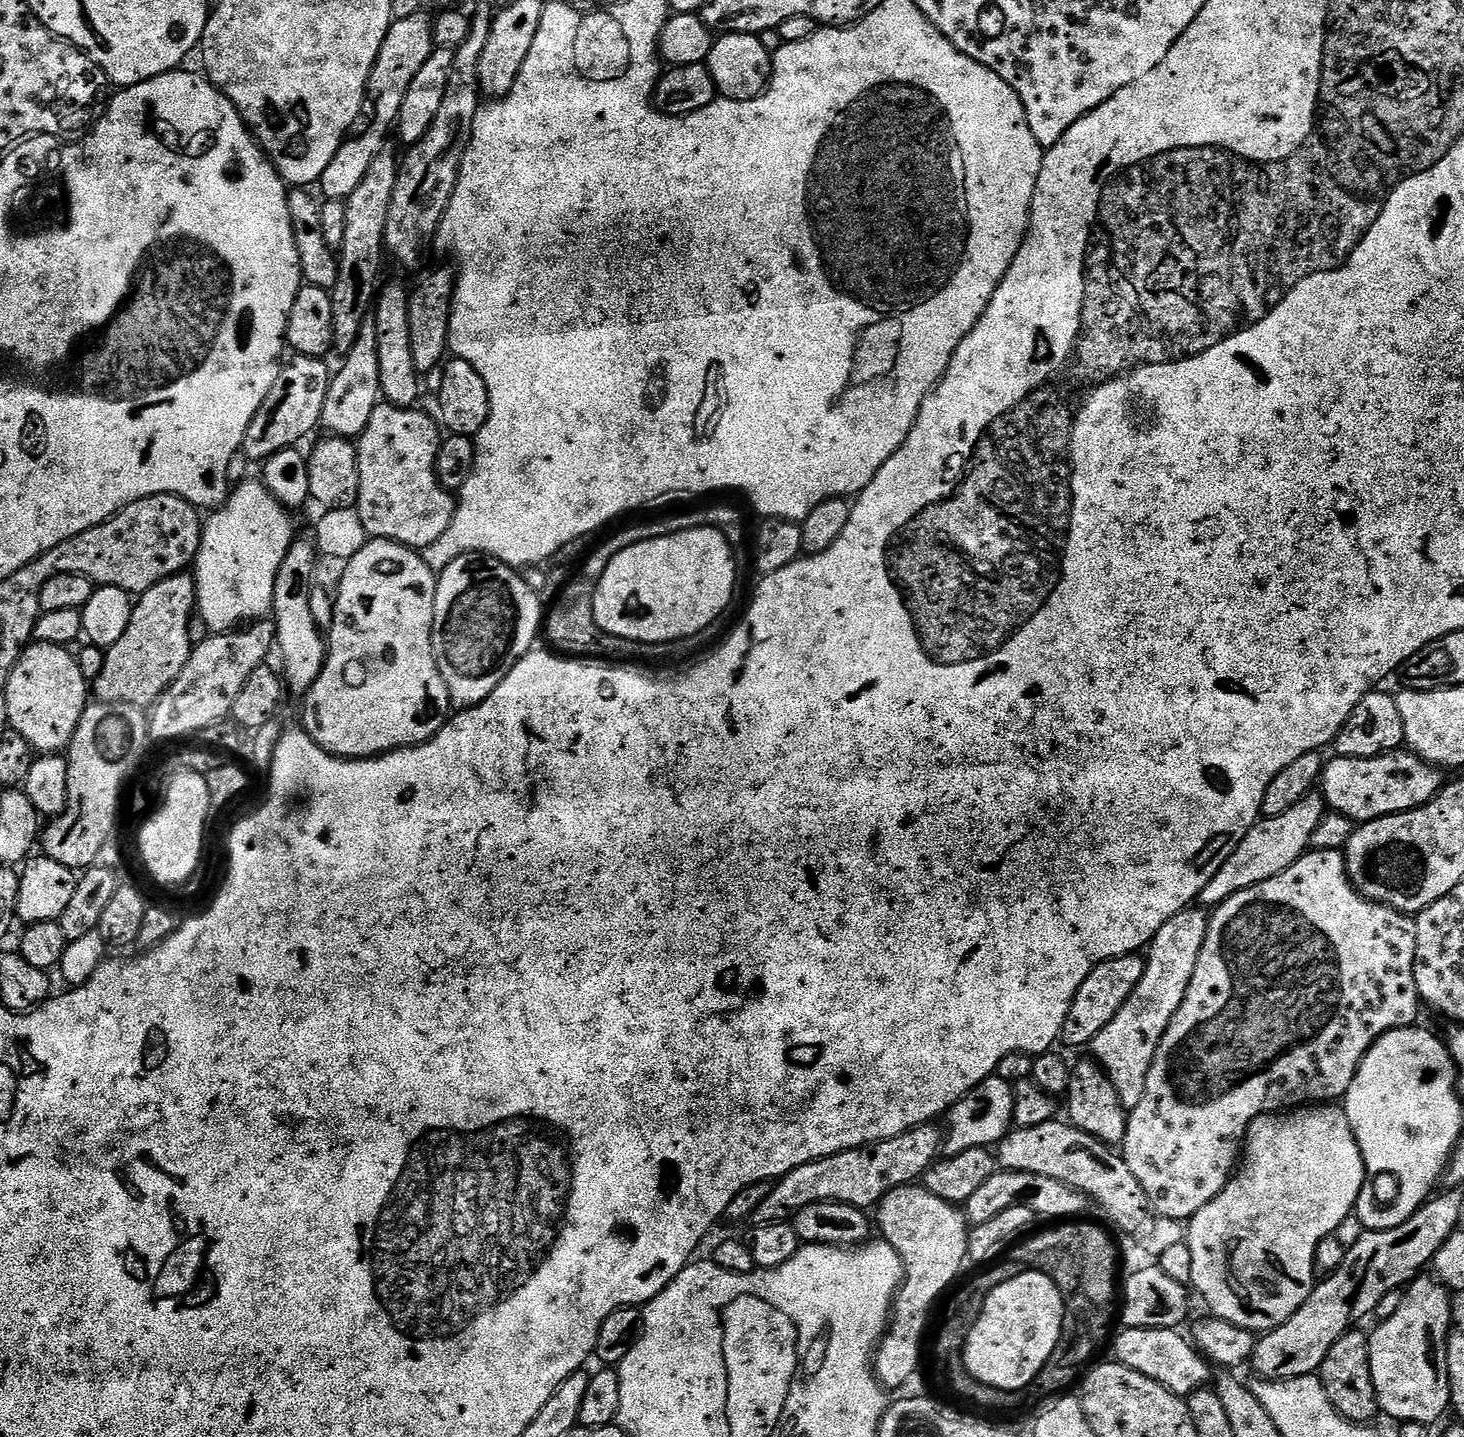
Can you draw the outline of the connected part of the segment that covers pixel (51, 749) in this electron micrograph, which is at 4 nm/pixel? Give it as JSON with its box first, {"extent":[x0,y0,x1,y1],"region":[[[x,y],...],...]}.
{"extent":[6,643,90,754],"region":[[[29,643],[20,653],[8,679],[6,706],[8,722],[36,754],[60,754],[78,730],[78,722],[90,703],[90,684],[84,679],[80,661],[62,646]]]}

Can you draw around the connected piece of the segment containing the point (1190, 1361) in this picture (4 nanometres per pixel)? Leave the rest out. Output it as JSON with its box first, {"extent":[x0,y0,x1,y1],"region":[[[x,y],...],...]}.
{"extent":[1115,1327,1209,1397],"region":[[[1121,1327],[1116,1336],[1115,1363],[1126,1366],[1130,1370],[1138,1370],[1138,1374],[1146,1374],[1158,1386],[1166,1386],[1170,1394],[1187,1397],[1197,1388],[1209,1383],[1209,1361],[1205,1360],[1183,1331],[1175,1328],[1126,1328]]]}

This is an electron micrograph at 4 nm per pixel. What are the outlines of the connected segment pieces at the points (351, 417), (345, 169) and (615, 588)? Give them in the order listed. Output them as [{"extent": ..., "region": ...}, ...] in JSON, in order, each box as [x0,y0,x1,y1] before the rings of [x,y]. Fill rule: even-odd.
[{"extent":[320,319,381,438],"region":[[[365,319],[358,334],[358,342],[343,353],[340,369],[331,373],[326,390],[326,402],[322,406],[320,419],[323,431],[333,436],[359,438],[370,422],[376,405],[381,403],[380,375],[378,374],[378,338],[375,319]]]},{"extent":[318,12,433,201],"region":[[[412,12],[409,16],[402,17],[401,20],[400,17],[393,19],[386,38],[382,38],[382,50],[378,50],[378,58],[370,70],[368,91],[365,95],[362,109],[366,120],[368,116],[368,125],[365,126],[364,132],[359,132],[359,130],[353,131],[345,139],[344,143],[341,144],[338,154],[334,154],[334,158],[330,158],[330,166],[326,166],[326,170],[318,181],[318,189],[320,188],[321,192],[319,192],[319,195],[325,201],[345,201],[350,194],[354,194],[355,188],[362,183],[362,177],[364,177],[366,170],[370,167],[370,162],[374,159],[374,154],[385,144],[389,139],[390,133],[393,131],[396,119],[400,113],[400,107],[402,106],[402,98],[406,98],[406,90],[410,90],[410,82],[414,82],[414,77],[418,74],[418,69],[425,64],[426,58],[430,58],[433,47],[432,20],[426,13]]]},{"extent":[592,528,736,644],"region":[[[691,528],[626,546],[606,566],[592,594],[598,627],[635,644],[671,644],[696,638],[724,611],[736,588],[733,545],[716,528]]]}]

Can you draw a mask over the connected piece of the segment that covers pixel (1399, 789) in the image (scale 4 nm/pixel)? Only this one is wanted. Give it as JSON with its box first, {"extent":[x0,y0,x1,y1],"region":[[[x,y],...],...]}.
{"extent":[1318,750,1442,822],"region":[[[1411,750],[1387,752],[1374,758],[1345,758],[1333,755],[1325,763],[1318,785],[1325,805],[1353,822],[1377,820],[1409,812],[1429,804],[1442,787],[1441,769],[1428,764]]]}

